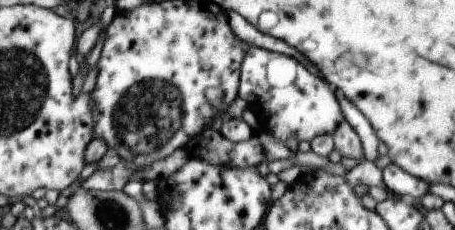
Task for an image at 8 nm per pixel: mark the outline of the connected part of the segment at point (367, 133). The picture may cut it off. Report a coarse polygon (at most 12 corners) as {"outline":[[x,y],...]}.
{"outline":[[335,91],[344,120],[354,129],[364,159],[378,158],[378,138],[370,123]]}

